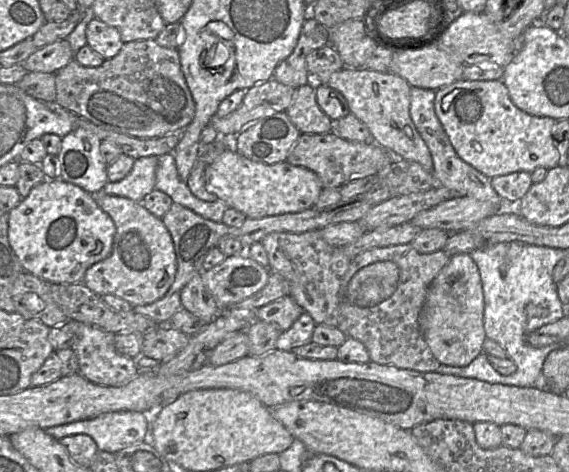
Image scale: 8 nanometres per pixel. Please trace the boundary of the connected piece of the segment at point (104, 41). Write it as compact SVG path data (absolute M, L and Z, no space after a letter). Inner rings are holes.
M94 17L86 30L87 45L105 60L114 57L122 48L119 31Z

